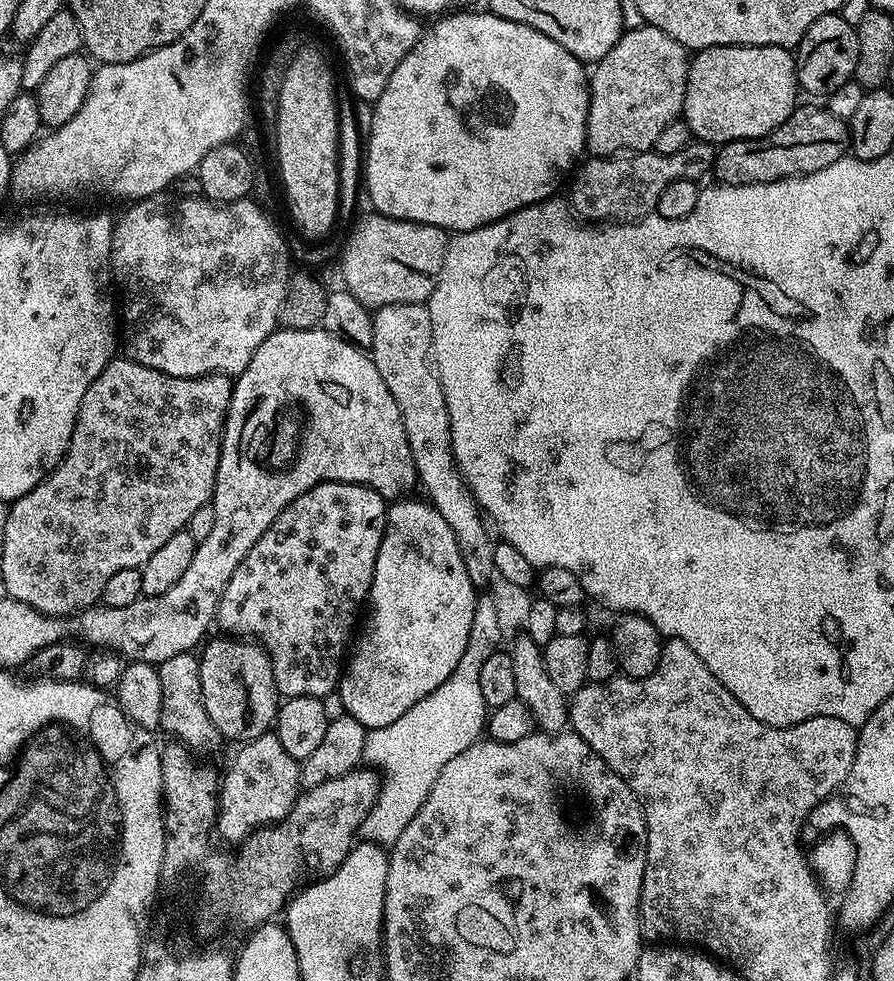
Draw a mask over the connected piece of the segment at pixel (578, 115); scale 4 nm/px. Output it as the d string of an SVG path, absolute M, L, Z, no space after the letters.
M490 10L484 12L453 11L435 21L432 29L425 31L412 47L410 54L398 62L394 74L390 74L388 85L371 105L372 125L366 128L366 147L364 150L364 170L362 184L366 196L372 199L377 213L395 220L409 220L419 224L429 224L447 230L449 233L469 232L486 226L503 216L514 214L531 204L557 195L556 187L564 180L564 175L577 167L578 161L586 152L586 118L588 117L588 81L585 61L574 58L566 46L558 46L554 38L546 38L538 30L525 24L510 22L495 16Z

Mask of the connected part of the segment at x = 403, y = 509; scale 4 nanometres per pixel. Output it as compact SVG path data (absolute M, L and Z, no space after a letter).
M401 498L387 505L384 533L368 591L367 603L372 604L372 609L368 617L367 612L363 617L338 685L345 713L353 716L365 730L398 722L410 706L422 702L426 694L434 694L434 690L454 674L454 666L458 666L462 650L466 650L470 622L474 619L478 590L470 582L466 566L462 566L462 554L450 526L446 526L446 518L442 518L427 499L412 499Z

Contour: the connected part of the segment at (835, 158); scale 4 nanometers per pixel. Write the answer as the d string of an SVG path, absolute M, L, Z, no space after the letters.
M797 106L770 134L753 140L732 140L719 145L714 176L721 184L765 184L785 180L788 176L799 176L806 172L822 170L838 162L850 152L848 121L834 118L827 107L804 108Z

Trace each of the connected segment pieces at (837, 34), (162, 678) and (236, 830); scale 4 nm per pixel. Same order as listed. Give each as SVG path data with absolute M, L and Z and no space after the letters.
M833 14L818 18L818 22L814 22L810 30L806 30L802 42L794 49L797 85L803 91L805 88L812 96L826 98L834 90L838 90L838 86L855 77L858 62L856 24L843 20L842 17L843 15Z
M192 652L174 654L174 658L166 658L156 669L158 683L162 686L162 718L160 728L168 731L173 741L179 742L193 753L208 752L222 744L220 732L210 722L210 714L206 714L206 706L202 698L202 678L200 677L200 661Z
M269 730L253 740L245 740L232 756L228 764L228 773L222 776L218 784L218 816L221 821L232 816L232 825L228 832L237 838L243 838L249 832L276 824L286 818L300 795L301 761L290 758L275 731Z

